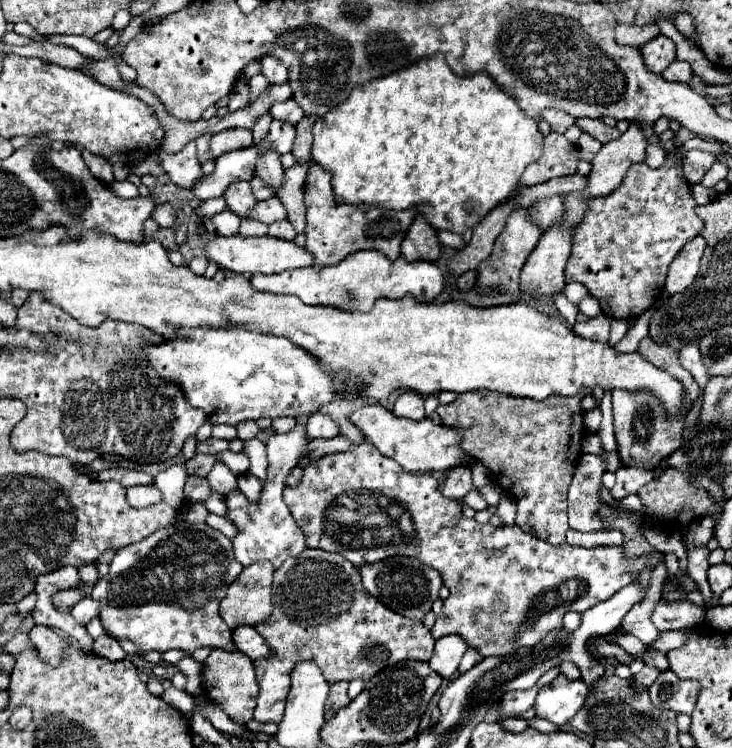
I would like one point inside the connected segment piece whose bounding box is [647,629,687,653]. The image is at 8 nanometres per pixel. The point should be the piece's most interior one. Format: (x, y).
(672, 639)

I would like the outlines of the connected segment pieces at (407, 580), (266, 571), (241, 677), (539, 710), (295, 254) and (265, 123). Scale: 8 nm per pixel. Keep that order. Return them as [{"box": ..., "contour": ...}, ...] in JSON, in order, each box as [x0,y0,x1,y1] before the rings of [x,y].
[{"box":[359,557,443,619],"contour":[[[389,557],[375,563],[367,563],[359,569],[359,573],[363,579],[363,587],[369,595],[409,619],[423,619],[425,613],[431,611],[431,605],[439,597],[439,589],[443,585],[441,575],[433,567],[413,557]]]},{"box":[219,561,273,629],"contour":[[[267,561],[253,563],[227,589],[227,597],[221,601],[219,615],[235,629],[237,625],[257,625],[273,611],[271,605],[271,581],[273,565]]]},{"box":[203,649,259,723],"contour":[[[213,649],[203,663],[203,693],[207,695],[209,701],[215,701],[219,707],[223,707],[223,711],[229,715],[231,721],[249,723],[253,719],[259,693],[253,661],[239,651],[231,653],[223,649]]]},{"box":[535,675,587,725],"contour":[[[559,675],[553,683],[539,689],[535,699],[535,717],[543,717],[555,725],[565,725],[581,707],[587,697],[583,681],[571,681]]]},{"box":[205,235,313,275],"contour":[[[263,235],[263,237],[213,237],[205,245],[207,255],[219,265],[225,267],[233,273],[241,275],[255,275],[255,273],[281,273],[287,269],[297,269],[297,267],[309,267],[313,265],[311,253],[307,253],[305,247],[293,243],[293,241],[279,241],[279,237]]]},{"box":[251,113,273,143],"contour":[[[265,113],[265,115],[263,115],[263,117],[253,125],[251,131],[253,131],[253,141],[255,141],[255,143],[261,143],[263,137],[269,133],[269,125],[271,125],[271,121],[273,121],[271,115]]]}]

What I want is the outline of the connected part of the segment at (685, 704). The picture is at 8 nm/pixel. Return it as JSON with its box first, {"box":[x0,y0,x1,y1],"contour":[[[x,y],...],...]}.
{"box":[649,671,699,715],"contour":[[[671,671],[661,675],[661,681],[649,687],[651,701],[657,709],[671,709],[675,713],[687,713],[691,715],[695,709],[699,683],[697,681],[685,681],[677,675],[671,677]]]}

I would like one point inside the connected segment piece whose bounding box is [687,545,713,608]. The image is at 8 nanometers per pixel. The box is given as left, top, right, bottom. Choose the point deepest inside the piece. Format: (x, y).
(698, 565)

